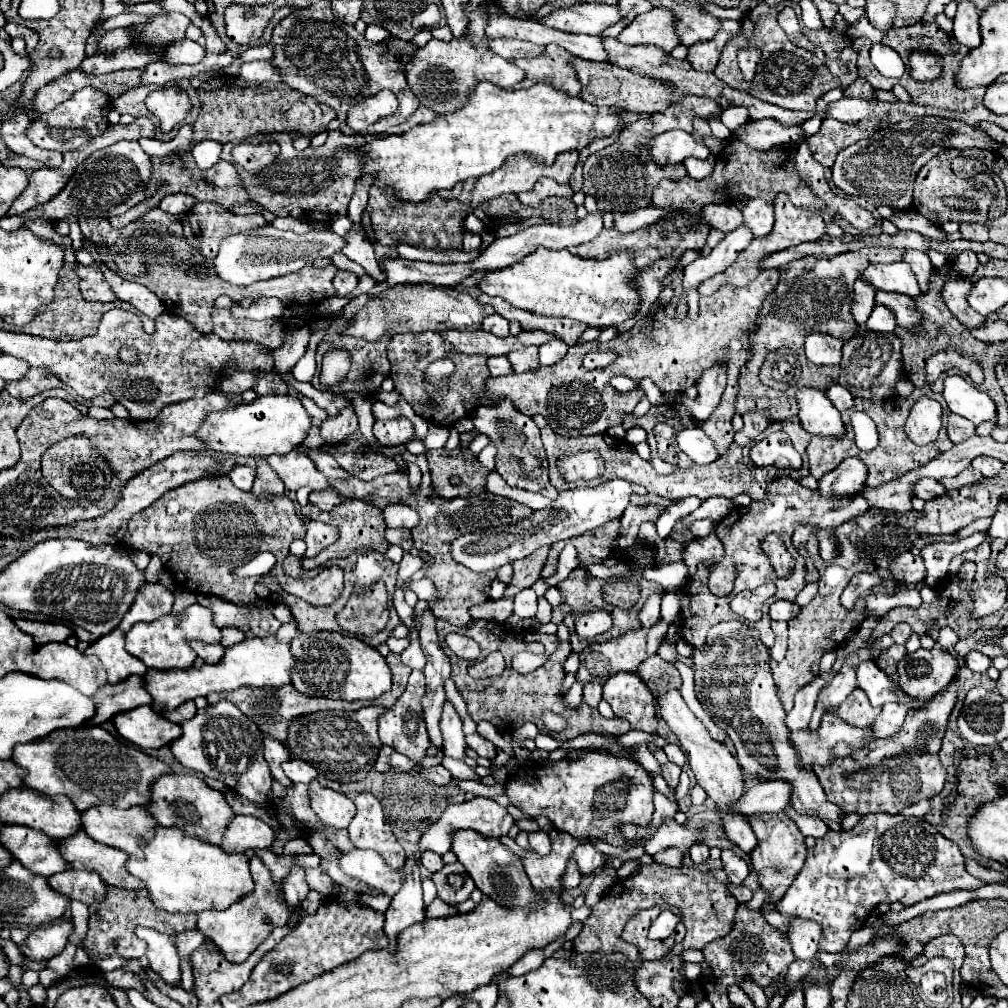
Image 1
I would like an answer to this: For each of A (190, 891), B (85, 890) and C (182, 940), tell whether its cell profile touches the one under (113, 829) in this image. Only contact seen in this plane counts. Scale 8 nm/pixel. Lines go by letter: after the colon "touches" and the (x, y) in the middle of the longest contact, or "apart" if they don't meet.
A: touches (139, 844)
B: apart
C: apart

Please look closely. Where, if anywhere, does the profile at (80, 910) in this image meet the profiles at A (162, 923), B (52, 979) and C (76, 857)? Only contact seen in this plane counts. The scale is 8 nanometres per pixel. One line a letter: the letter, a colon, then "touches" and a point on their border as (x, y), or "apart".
A: touches (88, 926)
B: apart
C: apart

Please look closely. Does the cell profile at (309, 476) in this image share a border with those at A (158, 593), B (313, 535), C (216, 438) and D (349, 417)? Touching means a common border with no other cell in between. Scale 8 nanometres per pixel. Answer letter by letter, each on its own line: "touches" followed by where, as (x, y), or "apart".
A: apart
B: apart
C: touches (281, 454)
D: apart

